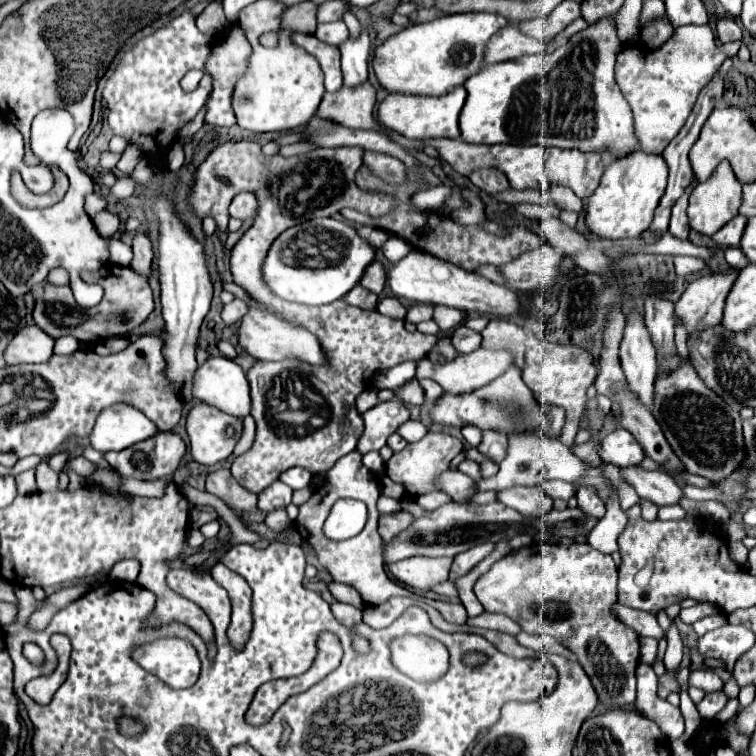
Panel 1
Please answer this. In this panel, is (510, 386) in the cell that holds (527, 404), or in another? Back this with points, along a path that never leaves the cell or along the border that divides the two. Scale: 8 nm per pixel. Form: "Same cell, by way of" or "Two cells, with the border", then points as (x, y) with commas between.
Same cell, by way of (516, 397)

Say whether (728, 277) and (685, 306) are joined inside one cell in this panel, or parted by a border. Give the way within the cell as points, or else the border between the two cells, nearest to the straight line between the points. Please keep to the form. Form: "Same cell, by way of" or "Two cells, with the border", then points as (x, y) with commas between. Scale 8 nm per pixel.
Same cell, by way of (710, 291)

